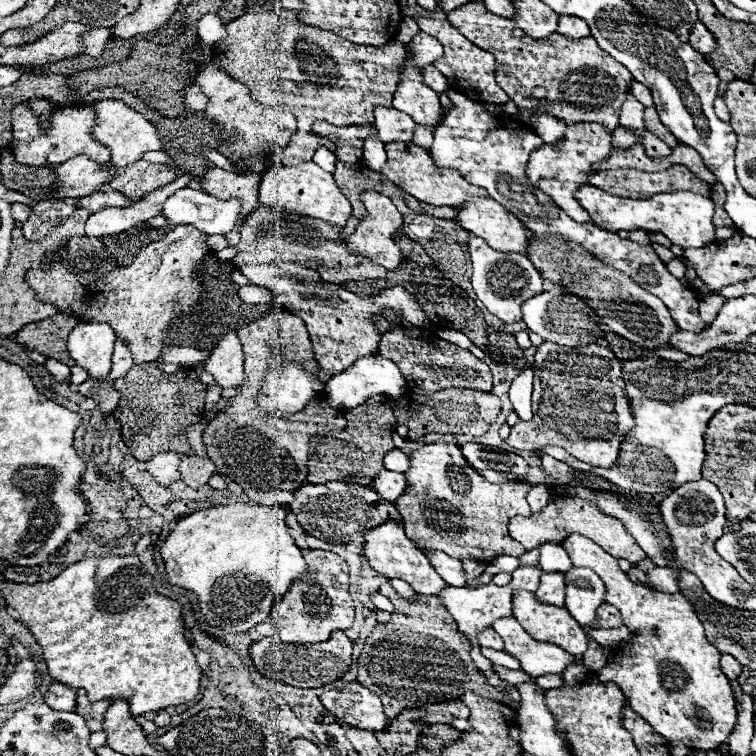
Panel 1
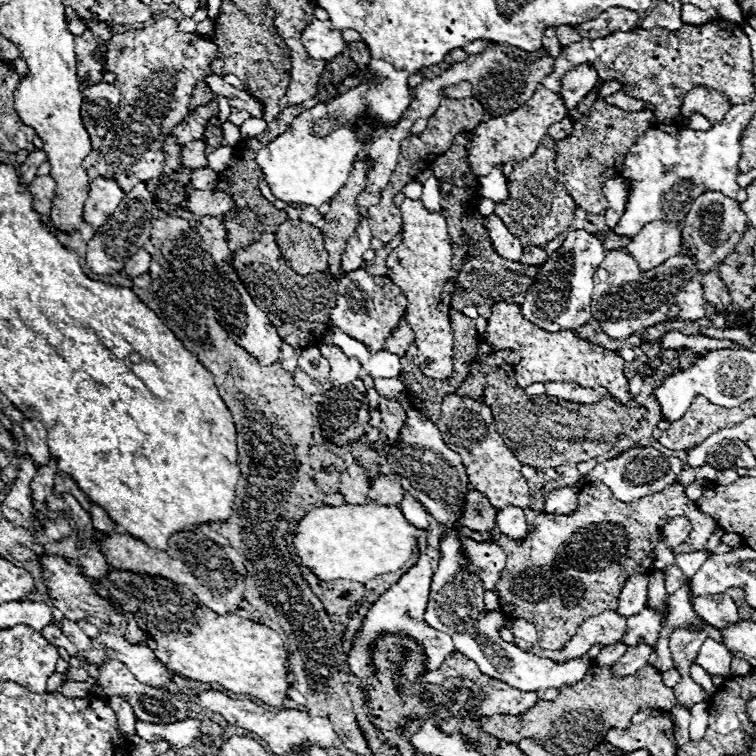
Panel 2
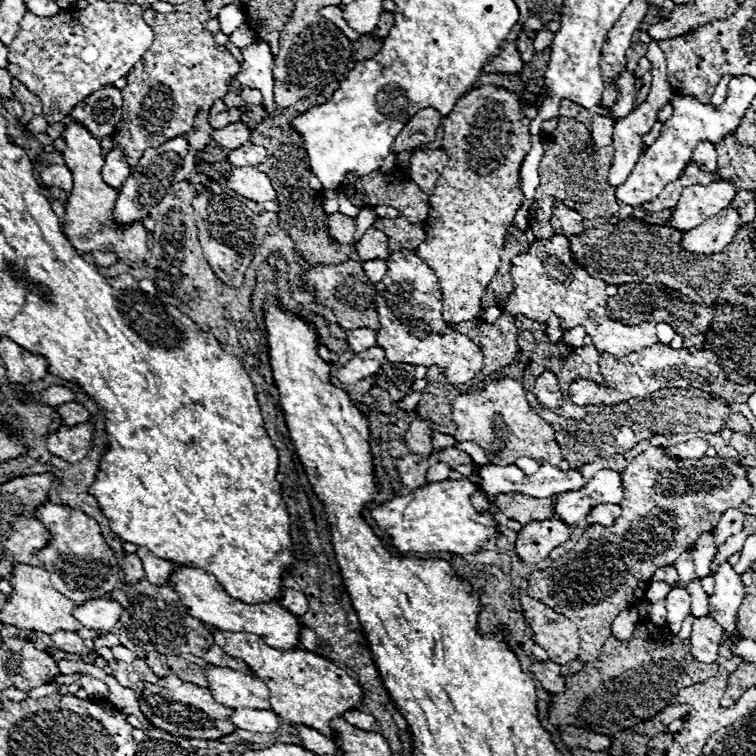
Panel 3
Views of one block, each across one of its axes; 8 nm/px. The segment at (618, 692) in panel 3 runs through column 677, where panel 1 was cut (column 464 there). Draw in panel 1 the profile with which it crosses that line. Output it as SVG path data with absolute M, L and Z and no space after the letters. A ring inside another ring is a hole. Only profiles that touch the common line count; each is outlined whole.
M386 582L380 586L380 594L388 596L394 604L392 620L388 624L378 624L374 632L366 638L364 650L358 658L358 682L364 684L372 694L382 698L384 710L388 718L394 720L398 710L406 708L420 708L424 704L440 704L444 700L460 700L464 692L476 692L484 698L502 701L504 692L496 690L486 682L486 676L474 666L470 658L470 640L458 632L456 622L440 604L438 596L420 596L418 600L406 600Z

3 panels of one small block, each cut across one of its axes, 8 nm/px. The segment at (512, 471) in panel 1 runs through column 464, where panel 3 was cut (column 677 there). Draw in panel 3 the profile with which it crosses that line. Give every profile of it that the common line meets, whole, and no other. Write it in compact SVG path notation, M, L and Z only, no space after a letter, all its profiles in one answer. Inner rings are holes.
M692 438L674 446L666 448L668 456L674 458L690 458L690 460L700 460L702 456L706 456L706 450L710 448L710 444L704 438Z

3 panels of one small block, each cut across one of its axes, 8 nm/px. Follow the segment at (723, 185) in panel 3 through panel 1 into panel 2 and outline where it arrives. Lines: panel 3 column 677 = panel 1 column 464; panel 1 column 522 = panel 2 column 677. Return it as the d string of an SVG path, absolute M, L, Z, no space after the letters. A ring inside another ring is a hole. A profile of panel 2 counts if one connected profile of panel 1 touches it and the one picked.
M650 222L636 236L632 236L626 252L638 262L640 270L656 268L664 260L676 256L680 252L682 238L678 224L670 222Z

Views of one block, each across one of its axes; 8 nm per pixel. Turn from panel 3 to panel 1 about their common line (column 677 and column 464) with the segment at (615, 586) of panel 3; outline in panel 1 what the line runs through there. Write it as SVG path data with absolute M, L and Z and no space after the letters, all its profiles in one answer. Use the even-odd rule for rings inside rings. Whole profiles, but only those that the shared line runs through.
M428 444L410 454L410 470L404 472L408 480L408 488L400 500L396 500L396 508L402 516L406 536L416 542L416 546L428 554L430 550L440 550L446 552L452 558L458 560L480 560L480 562L490 562L496 556L510 554L510 556L522 556L526 550L522 548L520 542L512 540L508 534L508 524L510 518L514 516L528 516L530 506L526 502L528 492L534 488L534 484L490 484L484 480L462 456L460 448L456 444Z

